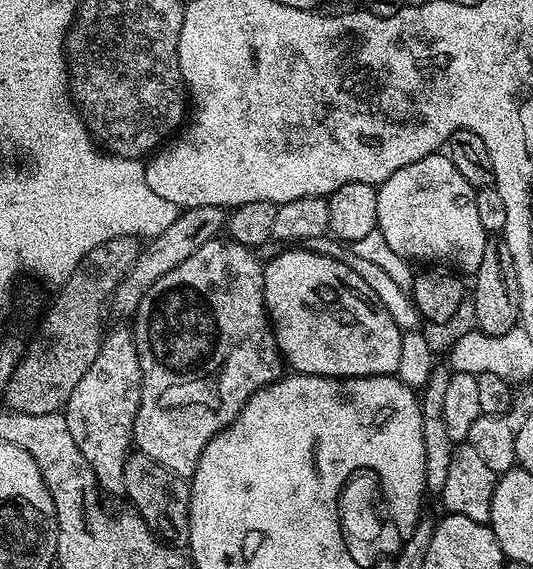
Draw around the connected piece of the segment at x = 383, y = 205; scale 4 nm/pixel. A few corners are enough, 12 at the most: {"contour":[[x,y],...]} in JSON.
{"contour":[[448,155],[377,188],[377,227],[404,260],[479,270],[477,189]]}

